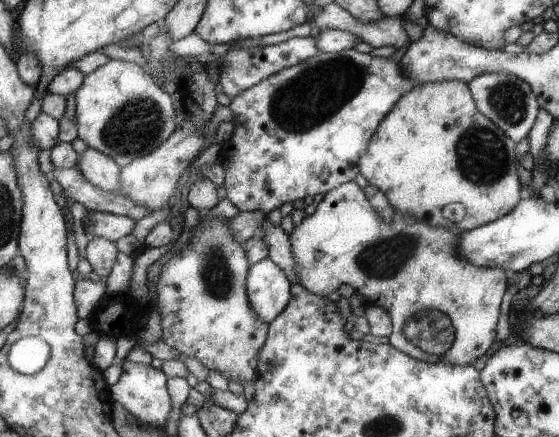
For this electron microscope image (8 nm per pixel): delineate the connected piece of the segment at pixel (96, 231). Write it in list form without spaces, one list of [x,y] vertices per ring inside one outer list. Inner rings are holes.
[[[96,211],[93,212],[86,231],[92,237],[106,237],[116,241],[131,234],[135,224],[136,221],[130,217]]]

